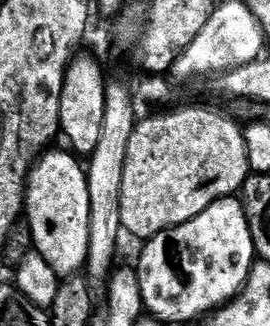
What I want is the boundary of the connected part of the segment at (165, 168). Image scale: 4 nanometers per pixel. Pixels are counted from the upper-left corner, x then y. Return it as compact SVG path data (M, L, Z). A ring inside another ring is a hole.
M176 110L172 114L160 114L137 123L128 140L127 155L124 156L123 180L120 192L121 229L135 234L141 240L155 238L160 232L184 224L216 200L237 195L246 185L251 173L246 155L246 136L243 127L237 126L226 115L214 110Z

